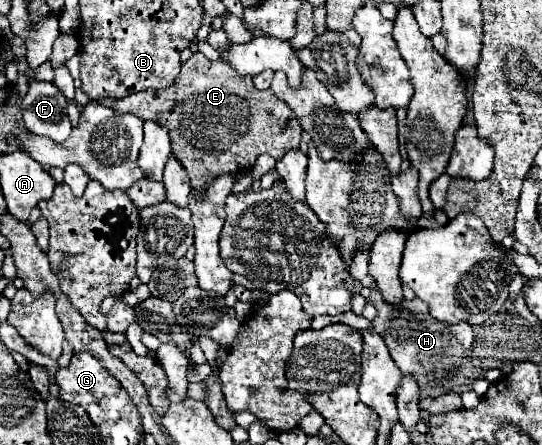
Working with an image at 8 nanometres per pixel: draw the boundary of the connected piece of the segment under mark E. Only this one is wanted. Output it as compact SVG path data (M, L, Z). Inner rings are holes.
M193 53L191 59L181 65L181 75L169 89L145 89L121 101L103 99L101 103L117 113L133 113L143 121L153 119L167 127L173 153L189 173L191 191L195 193L199 193L205 183L213 181L221 173L249 171L259 153L269 153L271 157L281 159L287 151L299 147L301 141L301 127L295 113L281 99L277 99L271 89L257 89L249 77L241 77L237 71L231 71L231 67L223 61L209 61L203 53Z

